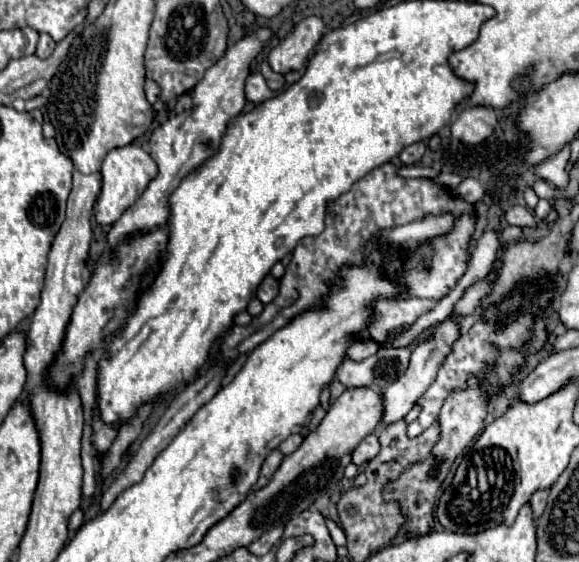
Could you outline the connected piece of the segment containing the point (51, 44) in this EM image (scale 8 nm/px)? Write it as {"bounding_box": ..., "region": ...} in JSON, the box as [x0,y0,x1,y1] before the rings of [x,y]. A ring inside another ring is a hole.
{"bounding_box":[35,34,55,58],"region":[[[41,34],[35,54],[37,54],[39,58],[47,58],[47,56],[51,56],[53,50],[55,50],[55,40],[51,40],[51,36],[47,36],[47,34]]]}

